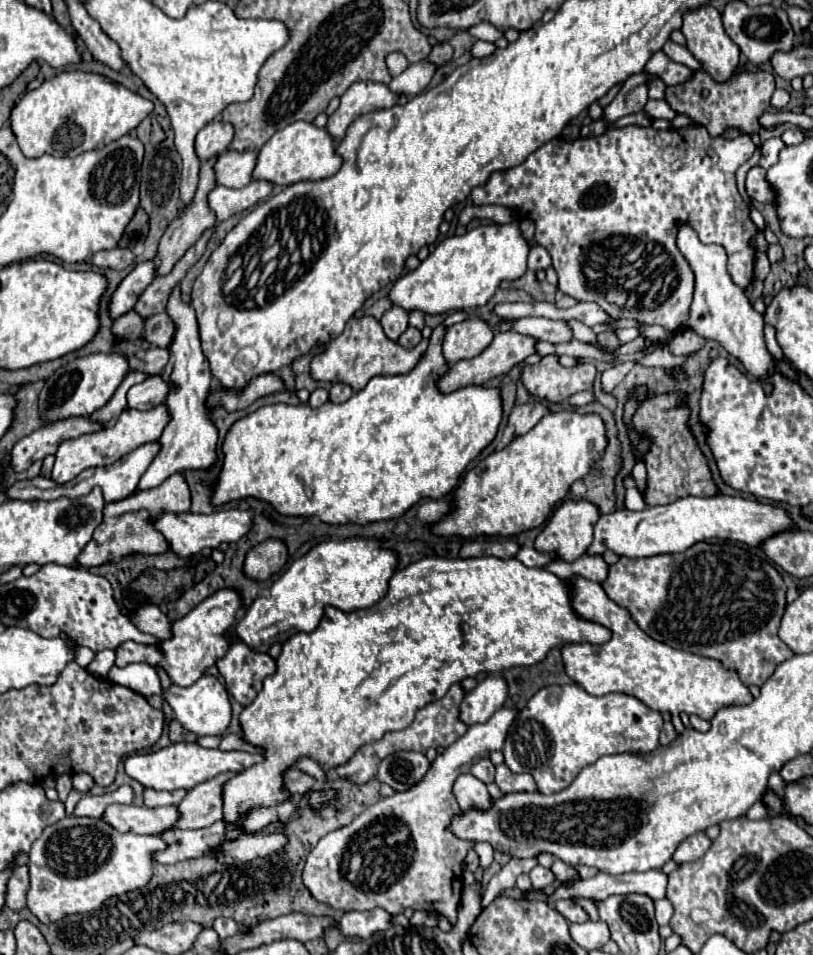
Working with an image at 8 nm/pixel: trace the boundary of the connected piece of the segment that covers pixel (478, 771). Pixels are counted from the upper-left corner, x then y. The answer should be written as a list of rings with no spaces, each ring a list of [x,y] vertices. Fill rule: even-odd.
[[[479,760],[479,762],[471,768],[471,774],[473,774],[475,778],[479,778],[481,782],[489,784],[489,782],[493,782],[493,776],[495,776],[495,766],[491,764],[491,760]]]

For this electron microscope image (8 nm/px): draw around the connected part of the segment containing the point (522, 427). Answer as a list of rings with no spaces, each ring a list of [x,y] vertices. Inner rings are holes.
[[[527,402],[513,408],[509,416],[509,424],[515,426],[515,434],[521,436],[521,434],[527,434],[547,412],[549,410],[543,402]]]

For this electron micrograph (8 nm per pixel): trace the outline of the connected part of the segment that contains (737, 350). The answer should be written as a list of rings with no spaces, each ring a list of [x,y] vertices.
[[[677,224],[677,248],[687,258],[691,270],[695,275],[693,301],[690,306],[689,319],[685,328],[694,331],[703,338],[717,340],[729,354],[739,358],[749,374],[759,378],[765,384],[765,390],[771,386],[765,382],[769,370],[775,366],[771,354],[767,352],[765,338],[763,338],[763,316],[753,310],[751,302],[747,300],[745,292],[731,280],[727,272],[727,254],[717,244],[703,244],[697,232],[687,224]]]

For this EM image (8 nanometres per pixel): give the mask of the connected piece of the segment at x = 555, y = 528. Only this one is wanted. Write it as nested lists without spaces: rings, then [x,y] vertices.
[[[565,500],[535,540],[537,550],[559,550],[559,558],[573,562],[591,544],[593,526],[601,512],[587,500]]]

